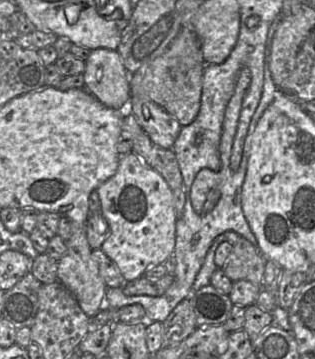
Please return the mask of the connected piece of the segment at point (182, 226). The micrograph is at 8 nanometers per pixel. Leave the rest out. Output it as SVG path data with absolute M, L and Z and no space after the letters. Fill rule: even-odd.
M278 16L270 25L268 33L267 33L267 38L266 38L266 46L265 46L265 58L264 58L264 83L263 83L263 90L262 90L262 94L261 94L261 98L260 101L258 103L258 106L251 118L249 127L248 127L248 132L244 141L244 146L243 146L243 155L242 155L242 161L240 163L240 166L237 170L232 170L230 167L230 156L231 156L231 149L232 149L232 143L233 143L233 139L236 133L236 129L237 129L237 123L238 123L238 119L239 119L239 112L241 109L241 104L242 101L244 99L244 96L246 94L246 91L249 87L250 84L250 80L251 80L251 74L250 71L247 67L243 67L241 70L239 70L238 74L237 74L237 79L235 82L235 86L234 86L234 90L232 92L231 97L228 100L228 103L226 104L226 108L225 108L225 114L224 114L224 119L222 122L222 137L220 140L220 149L219 149L219 155L220 155L220 169L218 171L213 171L211 169L208 168L203 168L201 169L198 174L196 175L194 182L192 184L191 187L191 196L189 196L188 200L188 192L187 192L187 199L185 200L185 205L184 205L184 210L183 210L183 214L180 218L178 218L177 222L176 222L176 244L175 244L175 250L173 253L173 257L176 259L176 269L175 269L175 273L174 273L174 281L171 284L171 286L166 290L166 292L161 295L161 296L149 296L149 295L134 295L134 296L129 296L126 295L123 292L122 287L108 287L106 289L106 293L105 293L105 303L107 303L108 307L110 309L119 309L128 305L133 305L133 304L140 304L145 308L145 316L142 318L141 322L147 321L147 322L153 322L153 321L159 321L159 322L164 322L165 319L170 315L170 313L174 310L174 308L186 297L189 297L191 294L191 290L193 287L193 283L196 279L197 274L199 273L206 254L209 250L209 248L211 247L213 241L215 240L215 238L227 231L235 231L236 233L238 233L240 236L246 238L247 240L249 240L254 247L256 248L256 250L262 254L261 249L259 247L258 241L255 237L255 235L253 234L248 221L244 215L243 209L242 209L242 201L241 201L241 193L242 193L242 186L245 180L245 176L246 176L246 172L247 172L247 166L248 166L248 159L249 159L249 155L250 155L250 150L251 150L251 143L252 143L252 136L254 133L254 130L256 128L257 122L259 121L260 117L262 116L263 112L265 111L265 109L272 103L272 101L274 100L274 98L277 96L277 87L274 84L272 77L271 77L271 73L270 73L270 69L269 69L269 60L270 60L270 53L271 53L271 44L272 44L272 40L273 40L273 36L274 33L280 23L281 20L281 16ZM212 188L219 188L221 191L221 197L219 199L219 202L217 203L217 205L213 208L213 210L211 210L210 212L206 213L206 214L201 214L199 212L201 212L203 210L203 206L204 203L206 201L208 192L212 189Z

